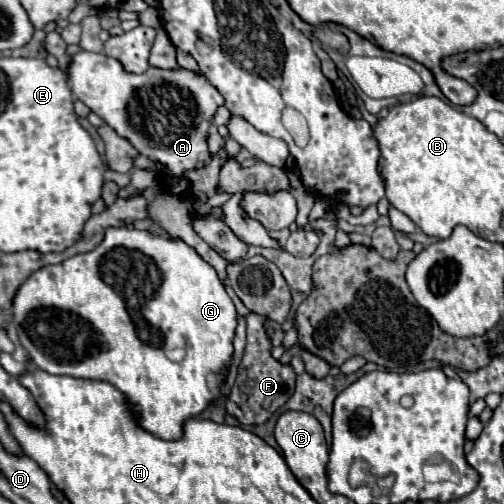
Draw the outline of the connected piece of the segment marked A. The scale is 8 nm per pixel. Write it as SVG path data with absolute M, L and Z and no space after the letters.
M80 51L72 57L68 79L76 99L86 103L120 137L128 139L140 155L164 165L164 181L172 195L190 197L190 181L184 173L210 163L208 127L216 109L224 105L220 91L202 73L184 67L148 67L144 73L128 73L120 61L104 53Z

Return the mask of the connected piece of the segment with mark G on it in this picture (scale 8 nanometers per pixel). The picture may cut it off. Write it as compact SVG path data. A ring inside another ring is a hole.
M110 227L104 235L104 241L90 253L82 253L82 255L76 255L76 257L70 257L58 265L48 265L48 267L42 267L40 271L32 273L30 279L18 289L16 297L14 297L14 313L12 313L12 323L18 331L18 339L22 343L22 347L30 353L32 361L46 373L50 375L70 375L70 377L76 377L76 379L98 379L98 381L108 381L112 383L114 387L118 387L122 393L128 395L128 399L132 401L134 409L138 411L140 419L142 419L142 427L150 433L154 433L156 437L160 439L166 439L166 441L176 441L182 437L182 425L186 419L192 419L196 415L200 415L208 403L212 403L216 397L218 397L218 391L220 391L220 385L224 383L226 375L224 371L228 371L230 363L232 363L232 353L234 353L234 347L232 347L232 339L234 339L234 329L236 329L236 309L234 309L234 303L232 299L228 297L222 281L218 279L216 271L192 249L188 247L184 241L180 239L162 239L162 237L156 237L148 231L138 231L134 227ZM172 349L180 349L184 351L184 357L182 361L178 359L170 359L168 351ZM210 373L214 375L214 389L210 385Z

